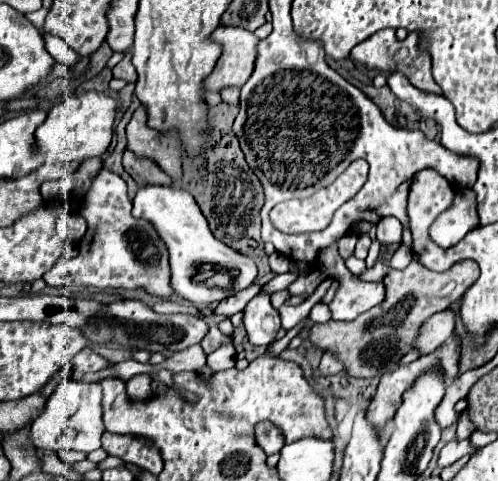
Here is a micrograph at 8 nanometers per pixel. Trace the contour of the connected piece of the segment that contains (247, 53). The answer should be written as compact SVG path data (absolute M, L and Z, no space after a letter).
M220 25L212 33L212 39L220 41L224 51L212 75L204 83L206 91L222 91L230 85L242 87L254 71L256 45L260 39L252 31L232 25Z

